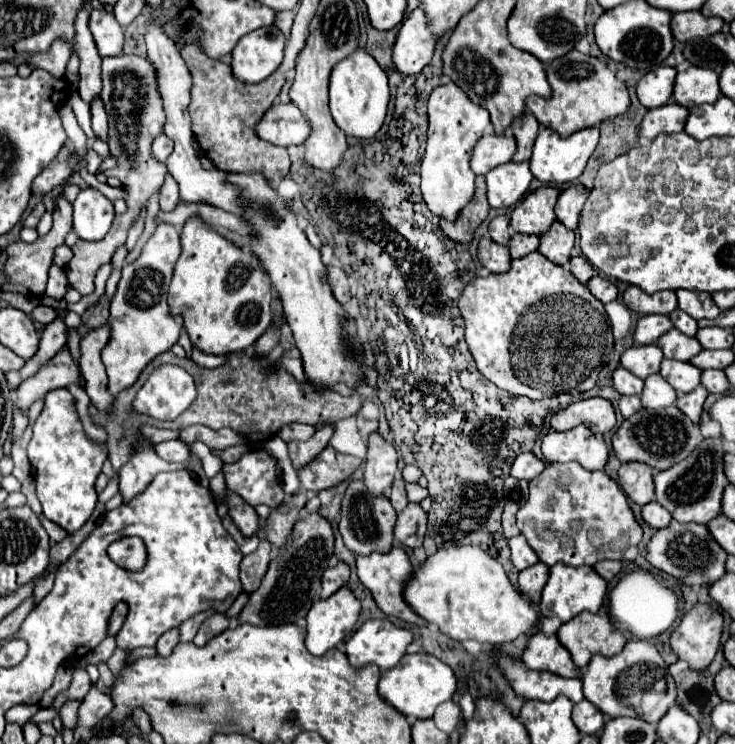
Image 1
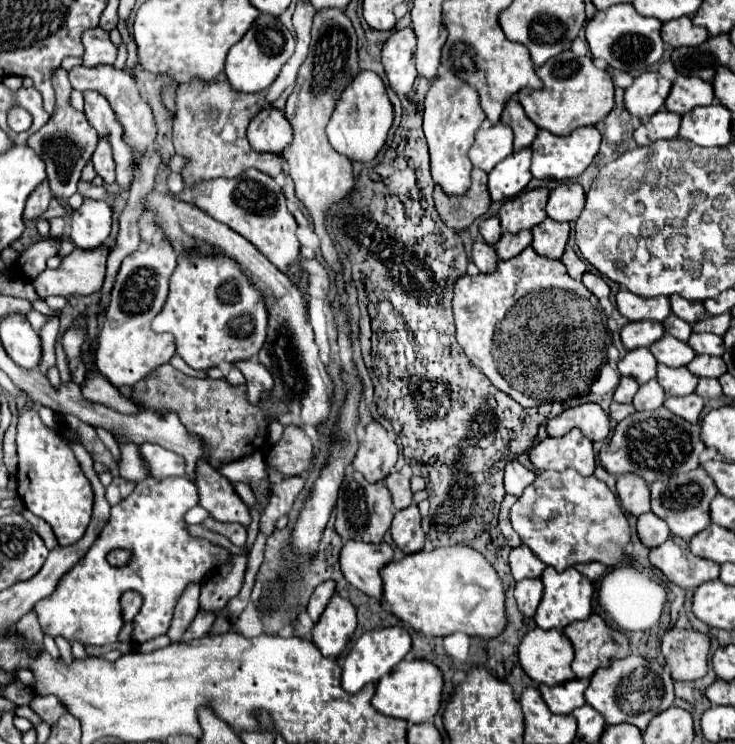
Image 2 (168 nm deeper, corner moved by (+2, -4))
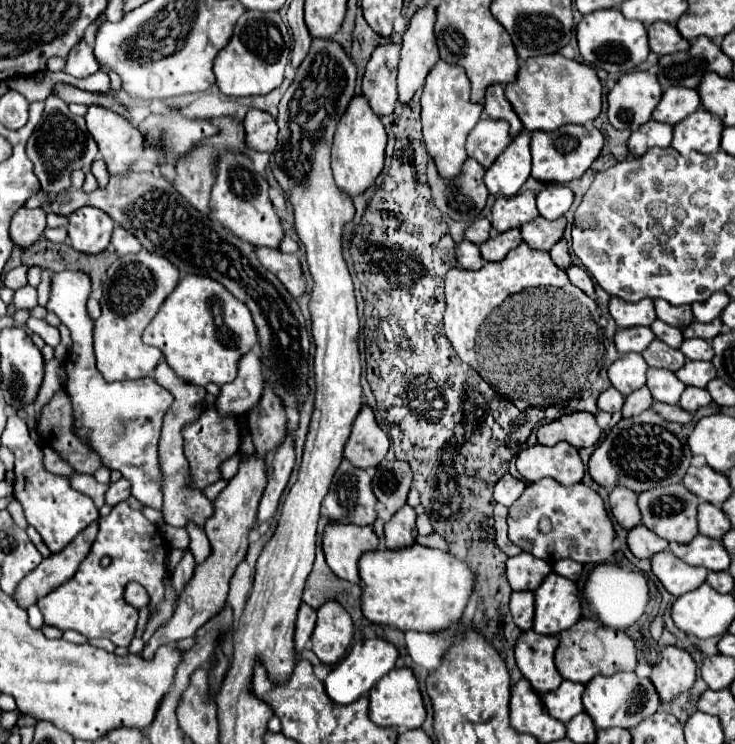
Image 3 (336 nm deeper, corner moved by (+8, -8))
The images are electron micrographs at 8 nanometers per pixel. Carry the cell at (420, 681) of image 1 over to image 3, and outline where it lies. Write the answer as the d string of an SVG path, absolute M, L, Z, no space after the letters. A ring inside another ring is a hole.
M391 669L369 693L369 717L379 727L399 727L395 723L421 723L425 721L425 705L419 691L419 683L411 669Z

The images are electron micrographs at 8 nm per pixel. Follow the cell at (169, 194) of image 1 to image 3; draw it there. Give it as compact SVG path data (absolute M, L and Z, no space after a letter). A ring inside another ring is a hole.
M115 227L113 231L113 239L111 239L113 247L119 251L119 255L127 255L127 253L137 253L141 249L141 243L129 235L127 231L123 231L121 227Z

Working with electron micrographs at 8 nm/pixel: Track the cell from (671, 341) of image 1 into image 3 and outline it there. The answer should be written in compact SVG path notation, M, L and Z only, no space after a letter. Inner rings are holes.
M655 339L643 353L643 359L647 361L649 367L657 367L657 369L669 369L669 371L677 371L683 367L685 363L685 355L679 349L673 349L669 345L665 345L663 341Z

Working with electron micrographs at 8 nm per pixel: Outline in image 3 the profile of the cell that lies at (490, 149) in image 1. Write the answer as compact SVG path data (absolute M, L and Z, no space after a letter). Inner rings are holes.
M481 119L467 137L467 155L487 169L509 143L511 135L507 121Z

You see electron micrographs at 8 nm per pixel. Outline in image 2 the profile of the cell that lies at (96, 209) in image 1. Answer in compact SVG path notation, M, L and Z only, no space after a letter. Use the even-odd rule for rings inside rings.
M85 199L71 215L71 241L81 249L95 249L105 243L111 231L111 207L105 201Z

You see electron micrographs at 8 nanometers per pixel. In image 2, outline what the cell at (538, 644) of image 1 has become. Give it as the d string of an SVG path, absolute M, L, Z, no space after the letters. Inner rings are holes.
M529 631L519 645L519 663L537 683L559 685L571 681L573 645L561 631Z

